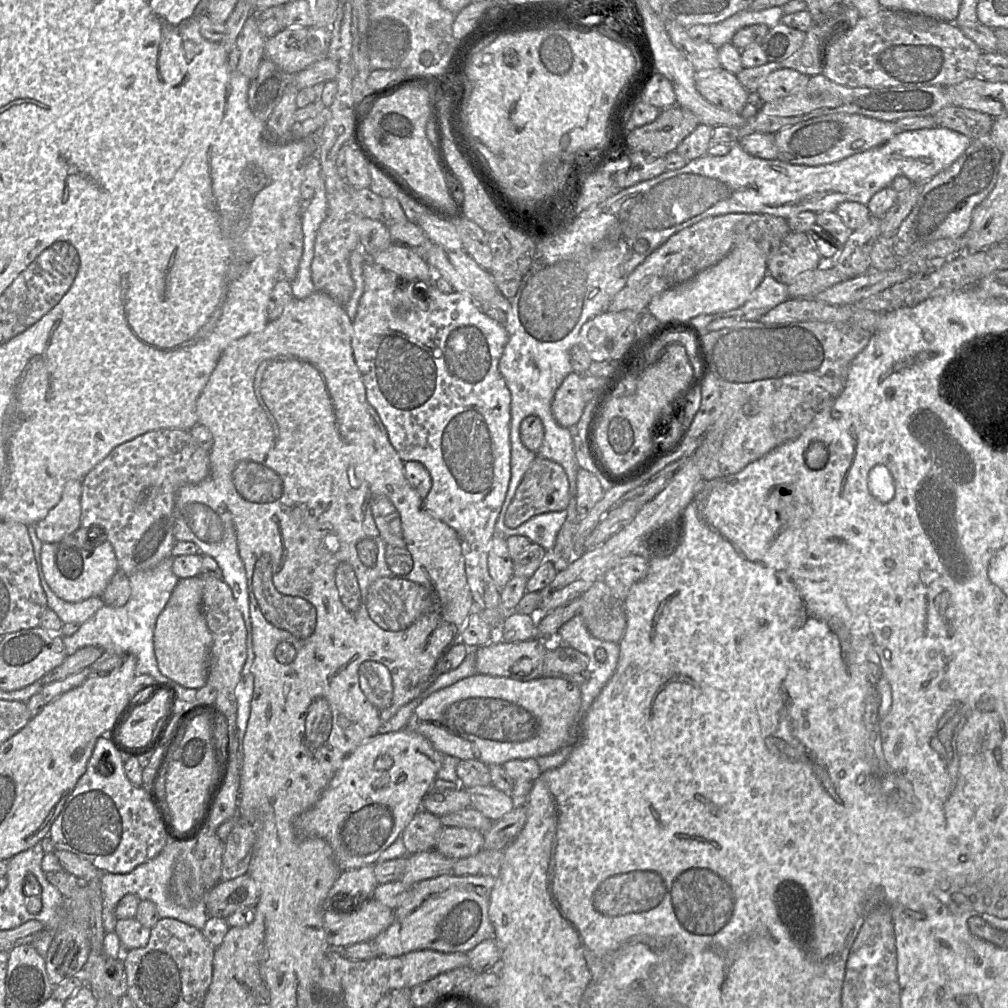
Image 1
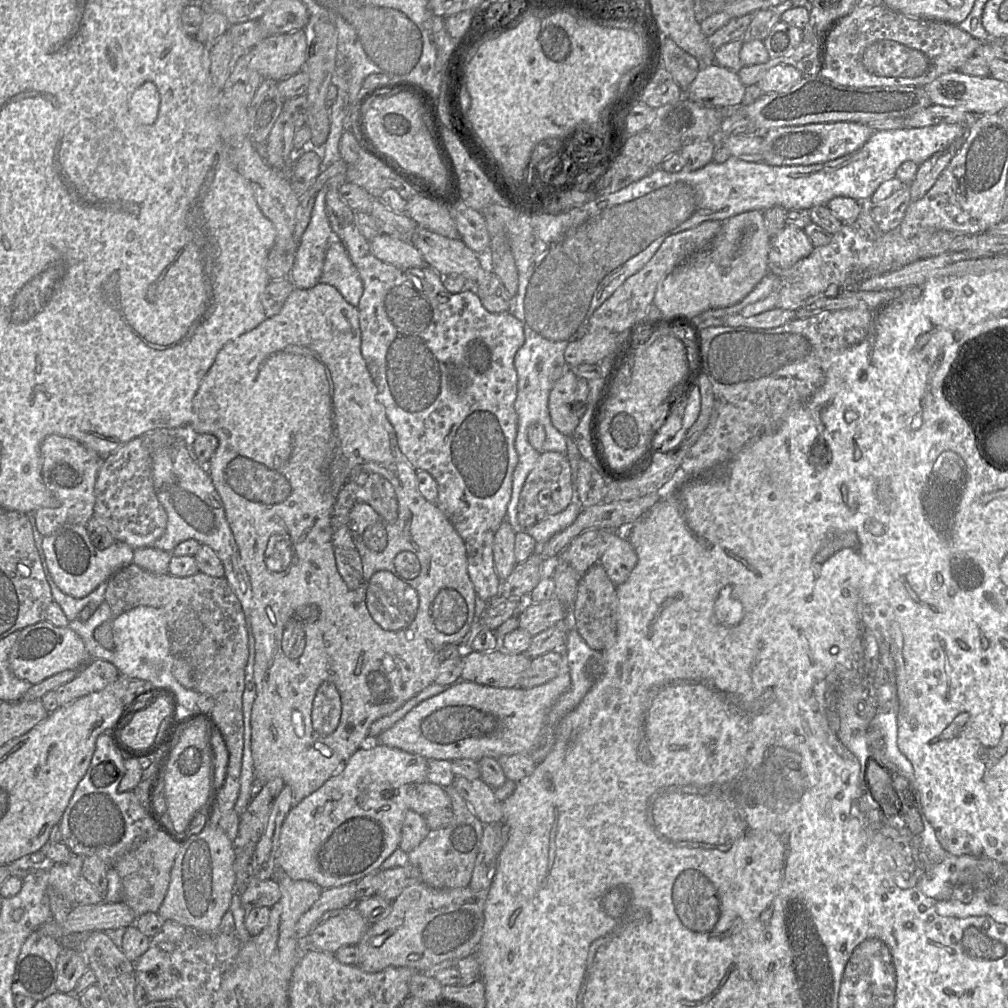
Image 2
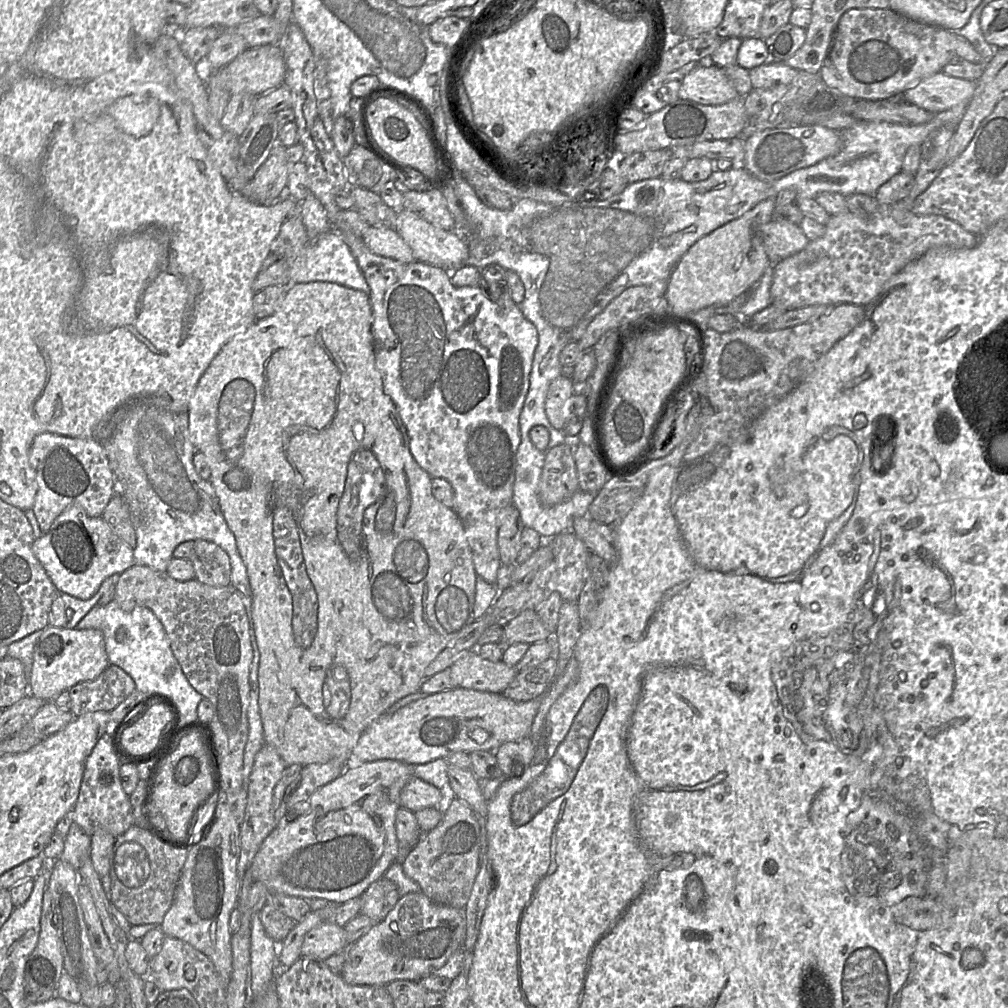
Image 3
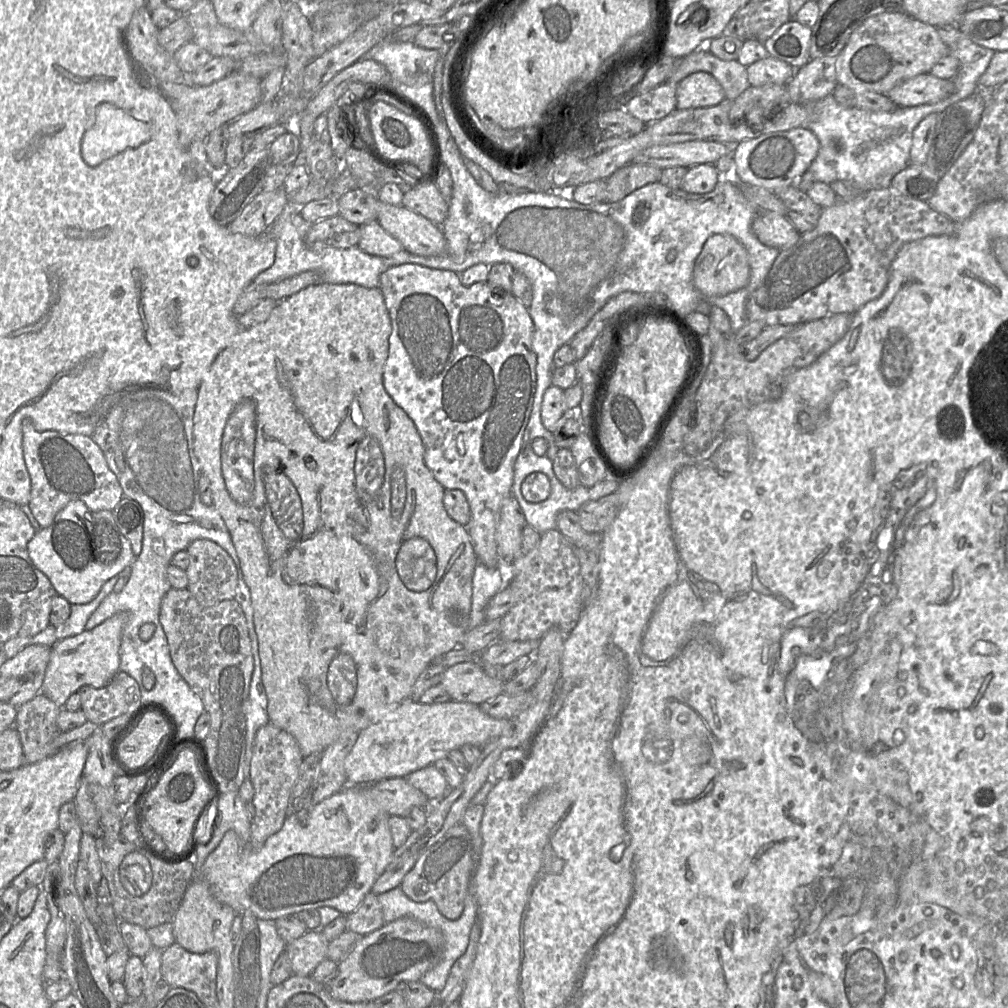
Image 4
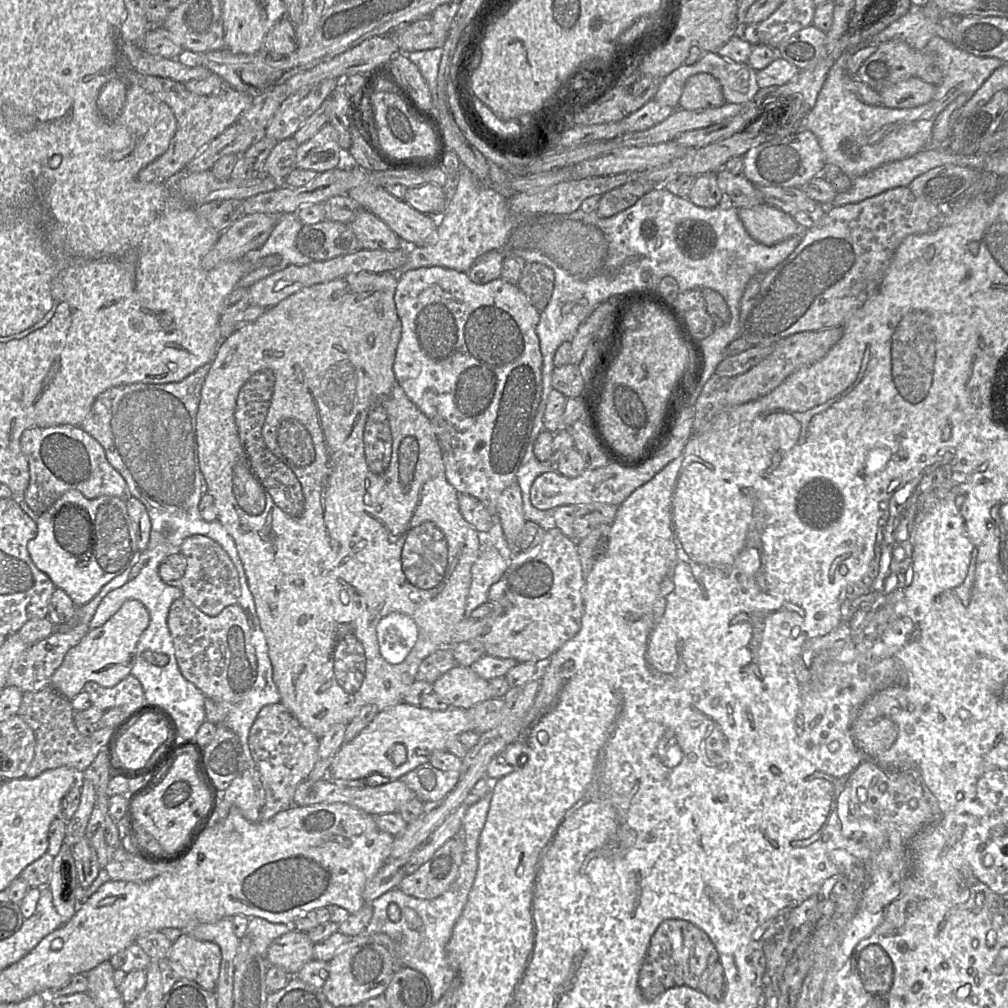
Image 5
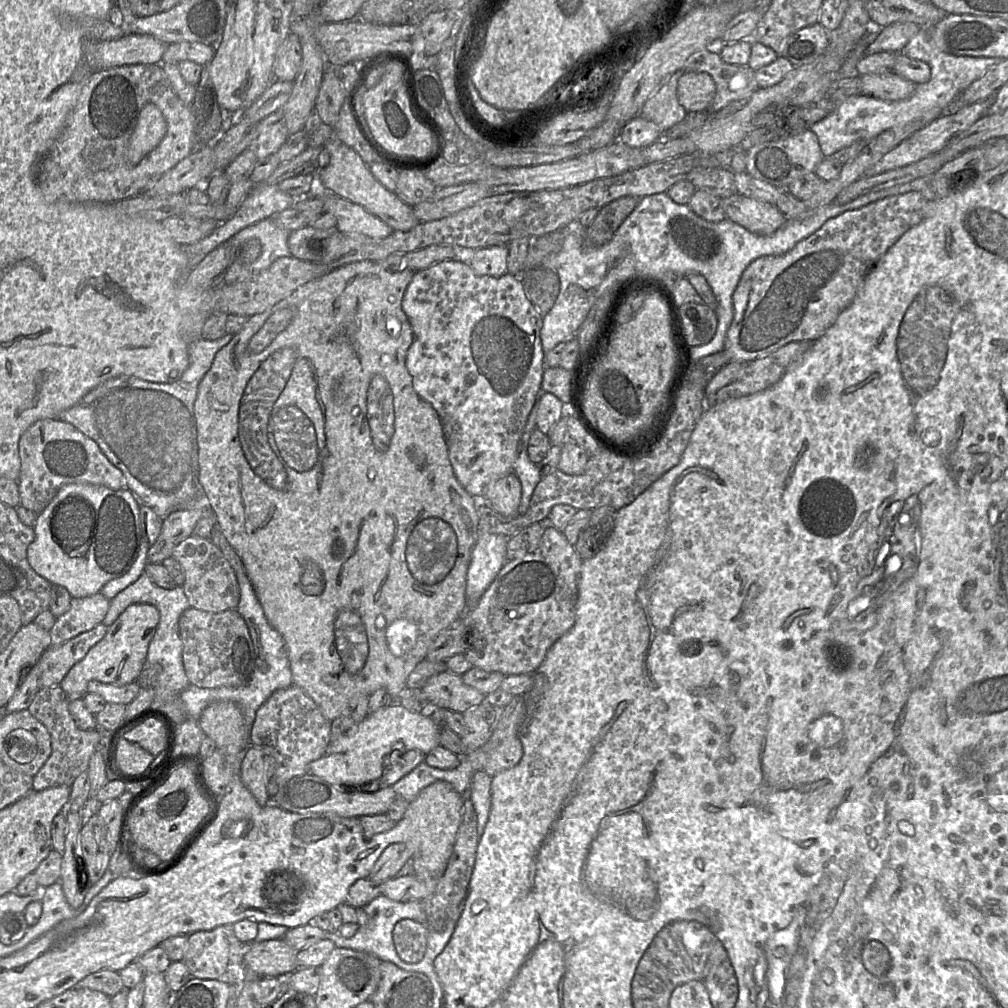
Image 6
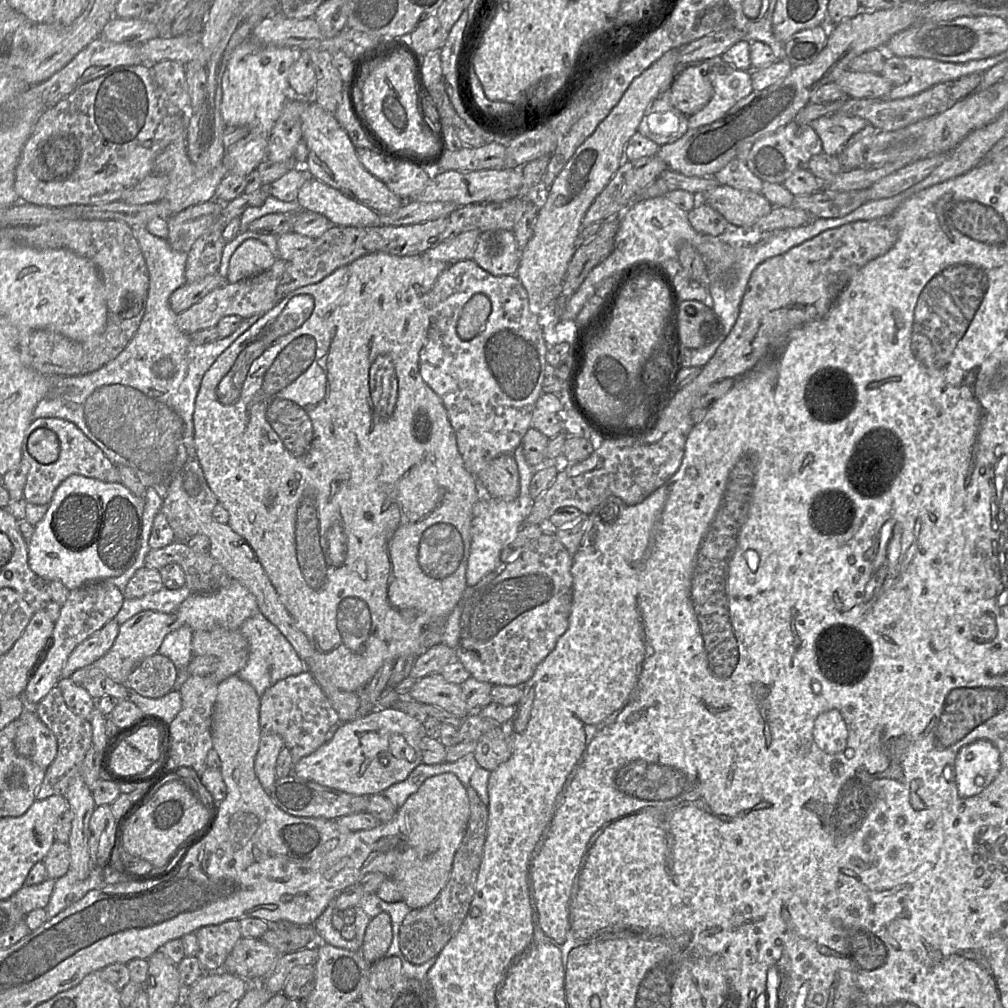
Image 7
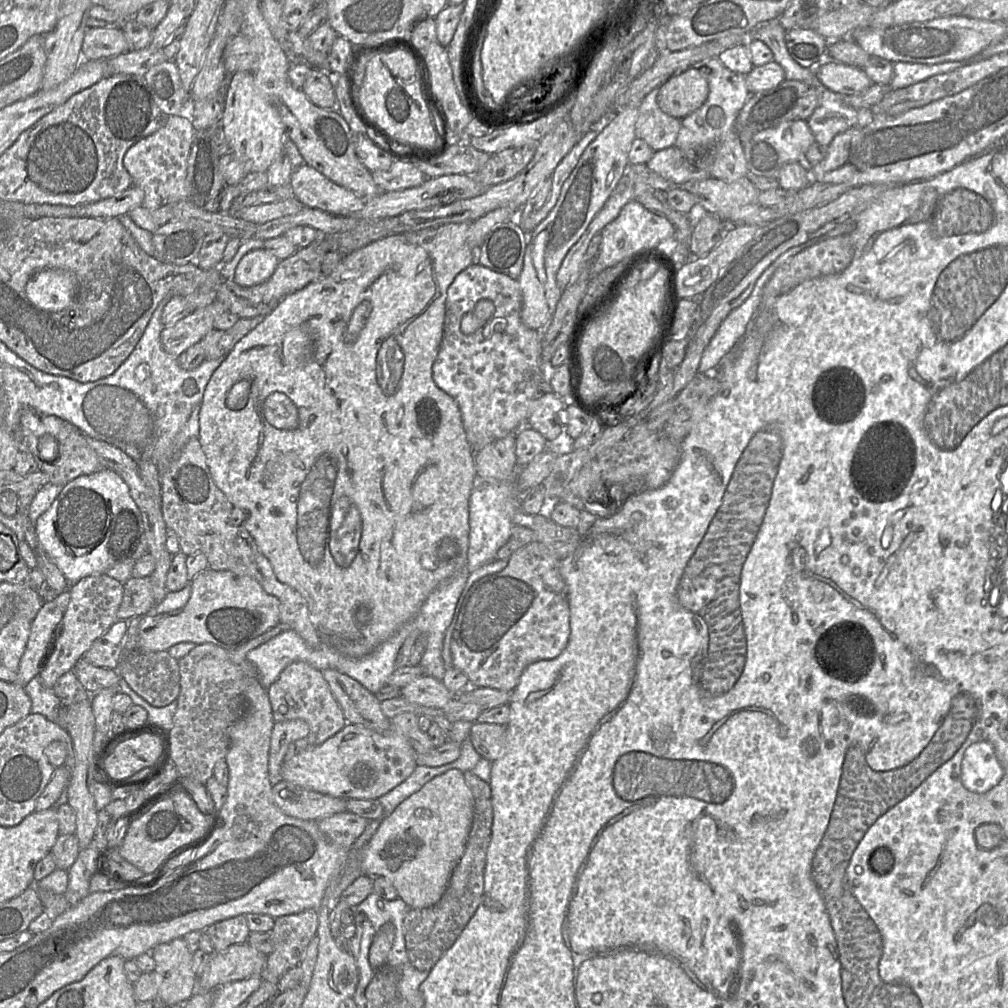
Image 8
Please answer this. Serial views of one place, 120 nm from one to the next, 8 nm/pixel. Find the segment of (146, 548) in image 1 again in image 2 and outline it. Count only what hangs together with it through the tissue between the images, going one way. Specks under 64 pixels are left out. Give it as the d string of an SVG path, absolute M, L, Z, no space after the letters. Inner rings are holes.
M141 435L125 443L107 456L98 472L95 484L93 518L104 525L117 542L124 542L134 549L153 547L163 535L167 525L167 514L157 498L152 479L151 452L154 435Z

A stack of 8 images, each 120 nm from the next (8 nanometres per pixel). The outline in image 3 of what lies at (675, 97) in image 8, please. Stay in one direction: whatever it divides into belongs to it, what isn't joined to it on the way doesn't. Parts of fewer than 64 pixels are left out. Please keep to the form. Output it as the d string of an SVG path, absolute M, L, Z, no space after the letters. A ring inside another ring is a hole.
M698 65L682 79L679 99L702 105L722 105L739 97L723 68Z

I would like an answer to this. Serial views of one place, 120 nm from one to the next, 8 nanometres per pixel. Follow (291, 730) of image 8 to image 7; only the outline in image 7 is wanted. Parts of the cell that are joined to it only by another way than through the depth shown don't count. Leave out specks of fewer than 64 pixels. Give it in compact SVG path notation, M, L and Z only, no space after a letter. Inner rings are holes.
M263 734L261 736L255 757L254 770L263 789L268 793L276 781L276 761L284 747L284 741L279 735Z

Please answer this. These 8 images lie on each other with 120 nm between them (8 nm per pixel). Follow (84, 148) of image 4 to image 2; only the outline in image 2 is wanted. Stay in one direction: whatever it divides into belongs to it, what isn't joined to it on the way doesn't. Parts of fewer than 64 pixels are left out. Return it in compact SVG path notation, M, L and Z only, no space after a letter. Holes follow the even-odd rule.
M145 83L136 89L128 101L132 118L140 125L152 125L157 119L160 96L153 83Z

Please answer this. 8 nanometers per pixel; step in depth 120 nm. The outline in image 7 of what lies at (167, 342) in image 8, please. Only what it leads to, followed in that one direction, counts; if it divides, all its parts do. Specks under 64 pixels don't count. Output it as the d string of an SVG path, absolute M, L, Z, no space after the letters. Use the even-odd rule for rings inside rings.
M277 257L274 264L267 270L245 278L236 283L224 282L213 289L199 302L177 315L177 325L181 331L191 335L202 329L215 327L219 321L228 315L237 315L247 319L253 315L262 315L269 311L277 302L276 290L283 276L285 260Z

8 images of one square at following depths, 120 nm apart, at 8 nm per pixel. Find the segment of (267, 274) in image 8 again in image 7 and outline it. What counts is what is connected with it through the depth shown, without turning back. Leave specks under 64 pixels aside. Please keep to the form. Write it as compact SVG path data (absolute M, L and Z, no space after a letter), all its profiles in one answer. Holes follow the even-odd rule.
M245 240L232 254L226 282L236 283L269 269L277 257L261 241Z

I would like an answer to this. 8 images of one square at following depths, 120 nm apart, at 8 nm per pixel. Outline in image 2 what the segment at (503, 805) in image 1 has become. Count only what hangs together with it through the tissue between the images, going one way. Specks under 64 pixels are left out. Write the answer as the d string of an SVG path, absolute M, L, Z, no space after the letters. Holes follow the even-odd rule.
M455 776L452 786L469 804L475 815L484 824L491 824L503 820L503 801L496 798L494 789L481 778L469 780L462 776Z

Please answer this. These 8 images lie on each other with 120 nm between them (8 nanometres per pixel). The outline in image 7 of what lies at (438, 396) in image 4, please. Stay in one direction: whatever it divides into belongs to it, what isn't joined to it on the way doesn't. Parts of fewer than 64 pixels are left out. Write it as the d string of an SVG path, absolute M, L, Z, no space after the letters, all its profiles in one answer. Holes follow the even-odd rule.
M472 259L448 264L428 295L430 326L420 351L419 370L423 381L442 400L463 464L477 478L489 461L504 454L512 454L521 444L524 434L531 427L534 407L542 394L544 377L552 374L553 367L548 367L546 363L549 347L544 340L538 316L531 311L527 292L516 275L494 276ZM475 294L489 298L491 313L484 329L473 339L464 341L458 336L456 326L463 307Z

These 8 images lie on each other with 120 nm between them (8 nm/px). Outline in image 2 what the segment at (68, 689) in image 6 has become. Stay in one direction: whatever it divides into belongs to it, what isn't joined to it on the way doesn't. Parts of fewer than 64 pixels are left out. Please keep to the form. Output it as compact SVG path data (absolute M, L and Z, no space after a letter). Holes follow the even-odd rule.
M44 620L16 632L18 637L9 652L9 666L17 678L32 685L65 670L80 669L91 660L82 639L68 626L58 627Z

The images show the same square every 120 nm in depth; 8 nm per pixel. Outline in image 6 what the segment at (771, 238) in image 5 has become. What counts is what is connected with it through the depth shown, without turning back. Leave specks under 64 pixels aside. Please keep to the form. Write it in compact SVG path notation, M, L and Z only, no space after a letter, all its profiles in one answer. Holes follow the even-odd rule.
M737 194L722 199L726 218L757 235L769 235L781 228L787 218L774 205Z

